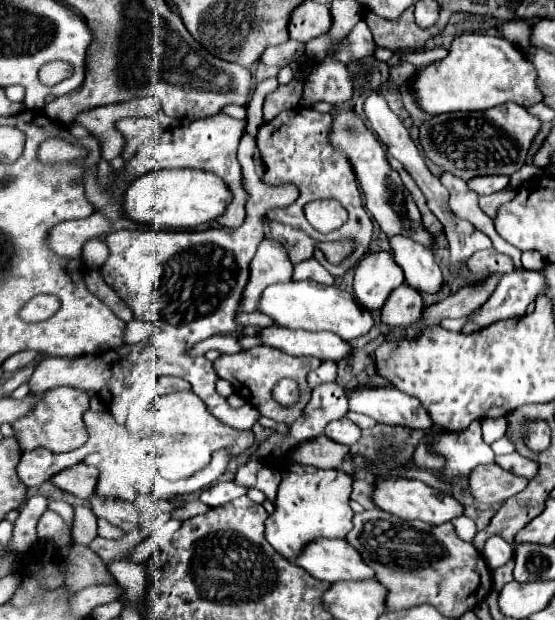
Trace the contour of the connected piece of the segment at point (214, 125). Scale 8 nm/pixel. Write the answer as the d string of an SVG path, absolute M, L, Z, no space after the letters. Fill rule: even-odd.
M213 115L213 117L203 117L197 121L191 121L187 125L177 125L173 129L165 129L159 137L151 137L145 141L145 145L129 159L125 161L125 167L117 173L115 183L131 183L133 179L147 175L149 171L155 169L203 169L203 171L213 171L215 175L221 175L225 179L233 199L229 207L225 209L223 215L219 215L215 221L217 225L237 229L245 221L245 191L241 185L241 167L237 163L237 147L239 139L243 135L245 121L231 119L227 115Z

